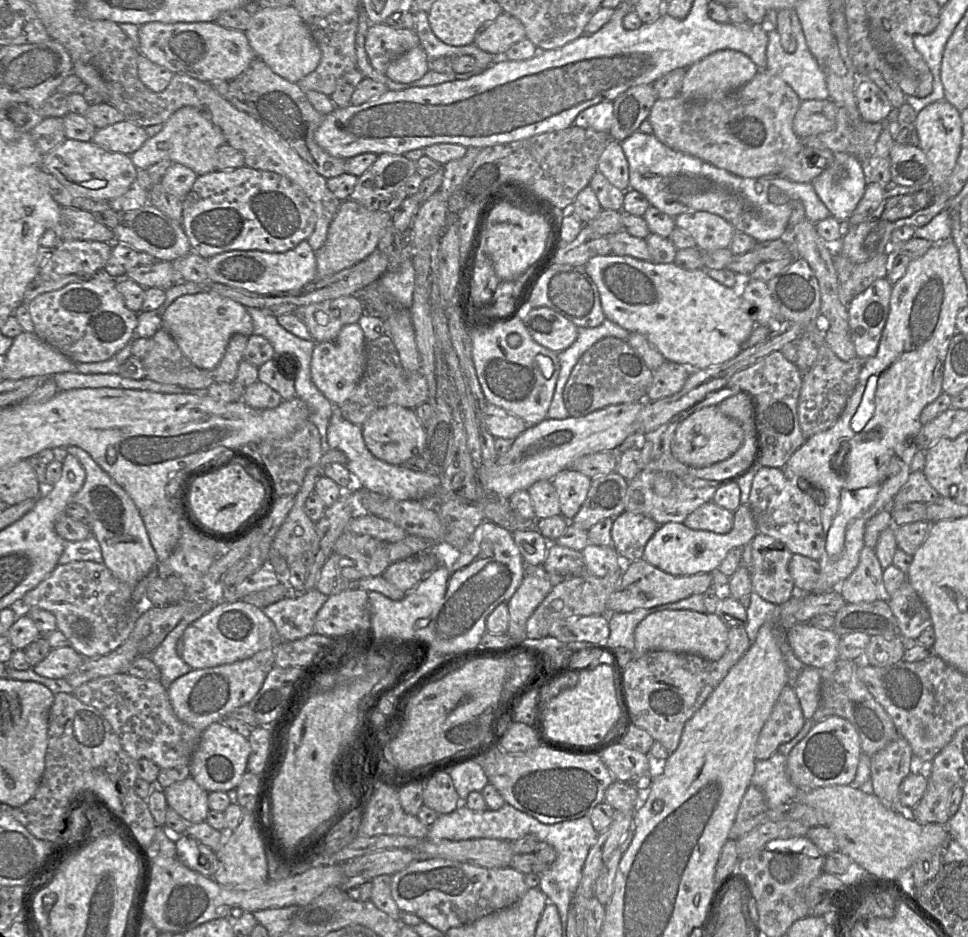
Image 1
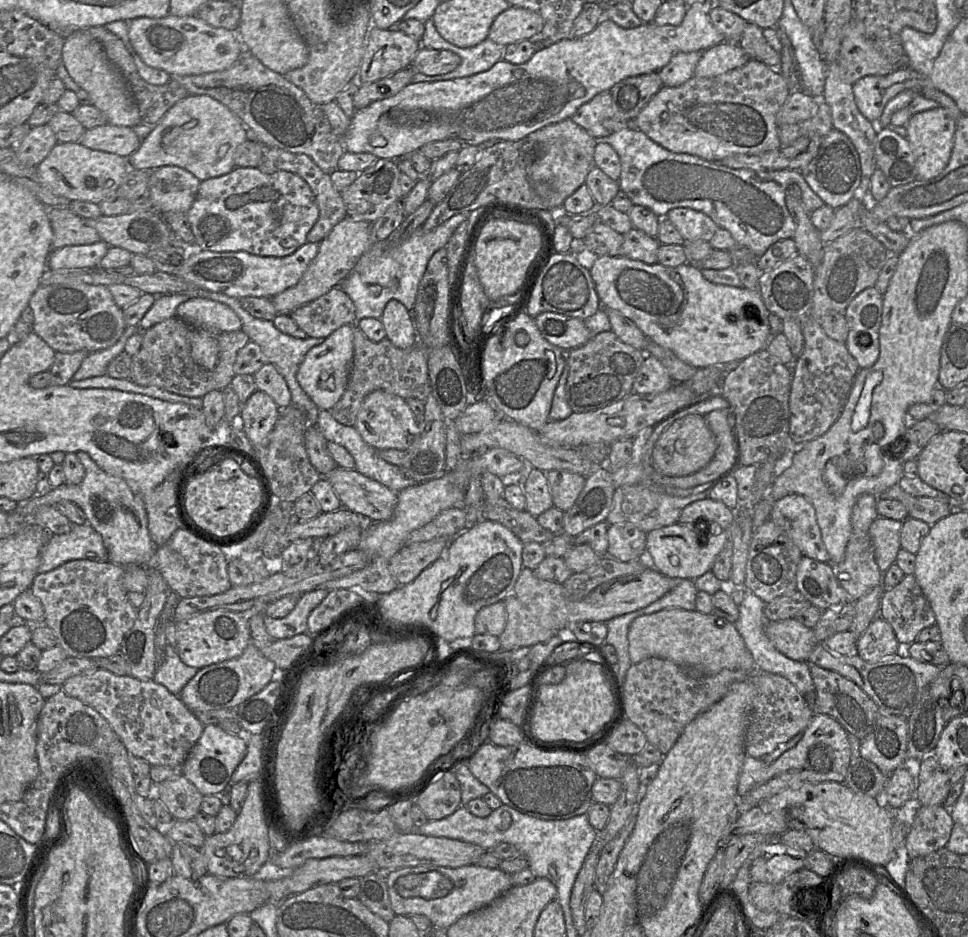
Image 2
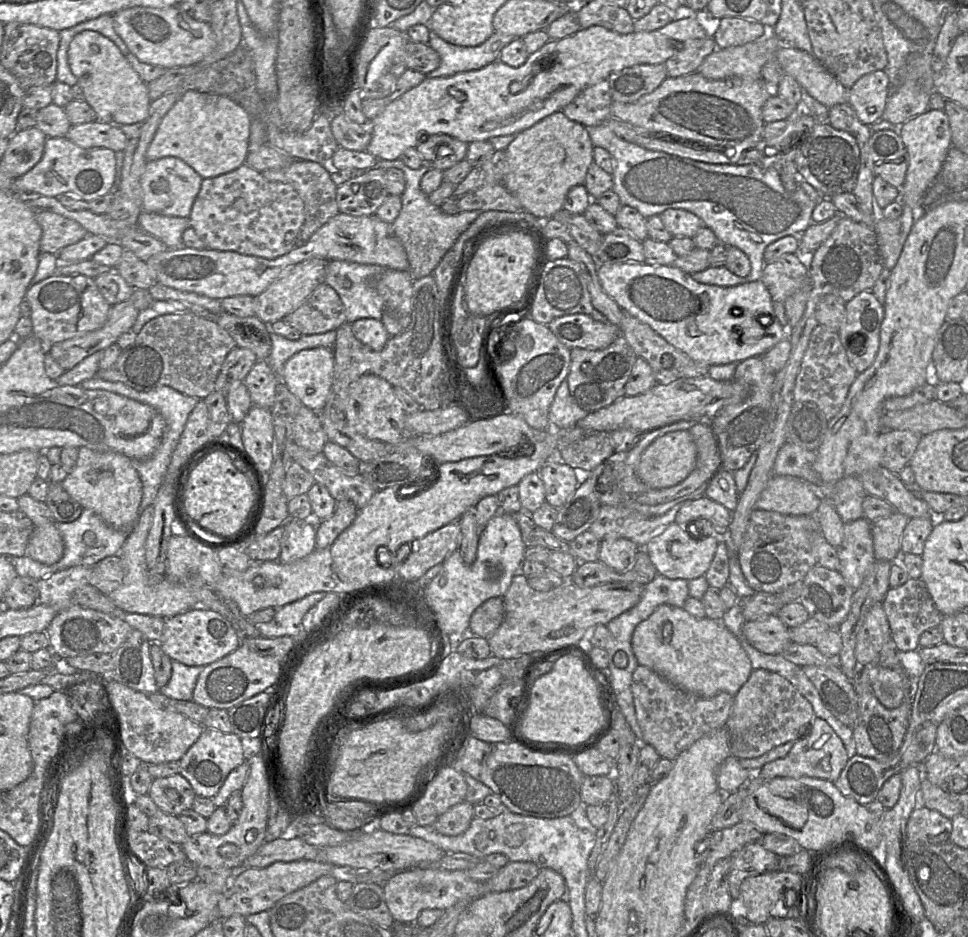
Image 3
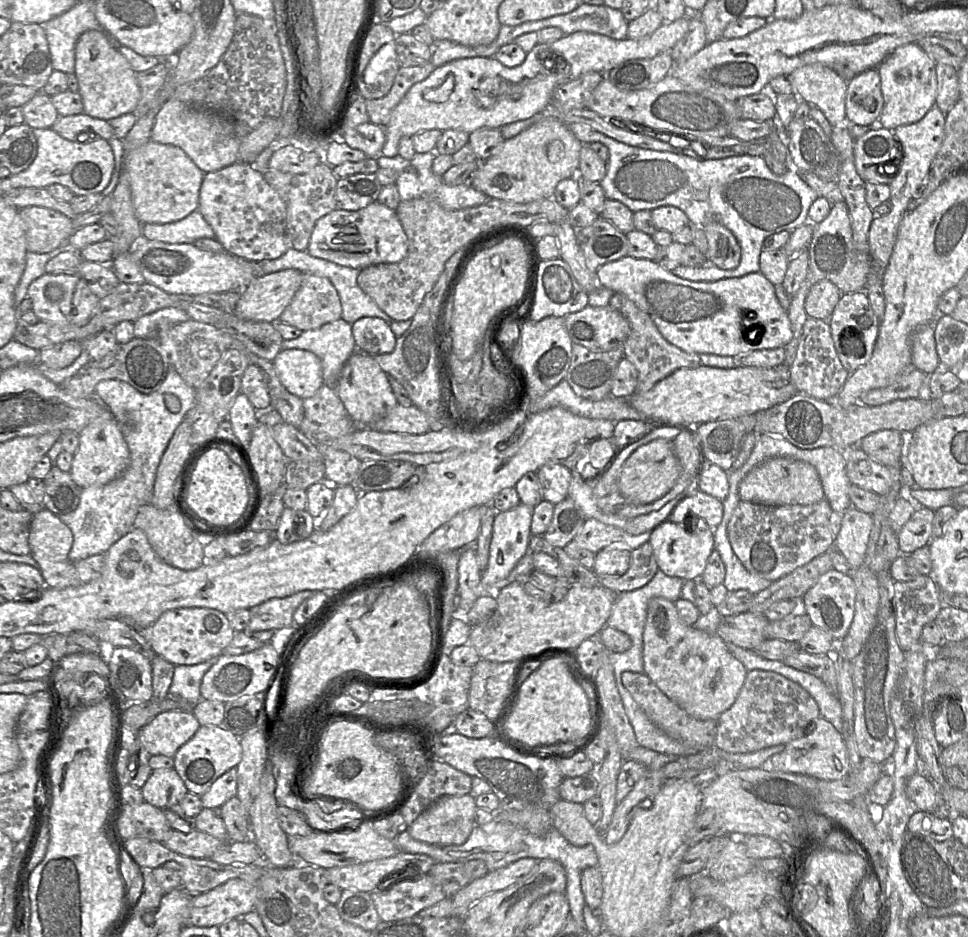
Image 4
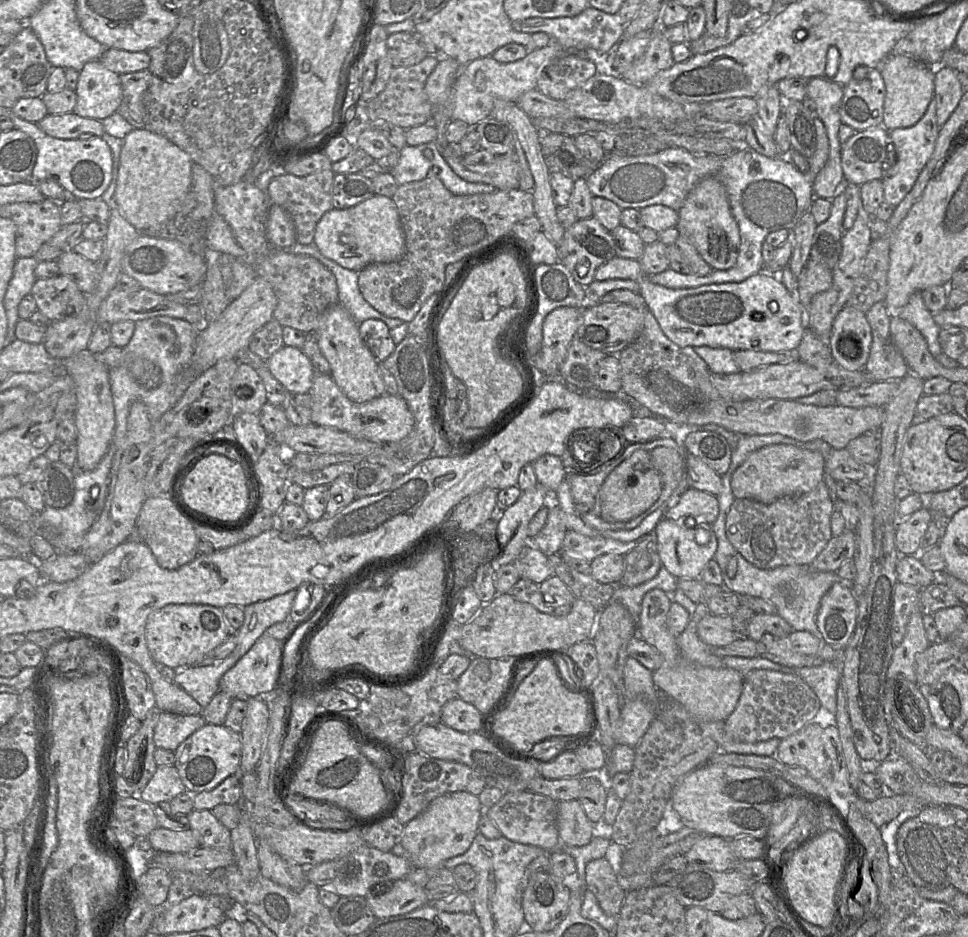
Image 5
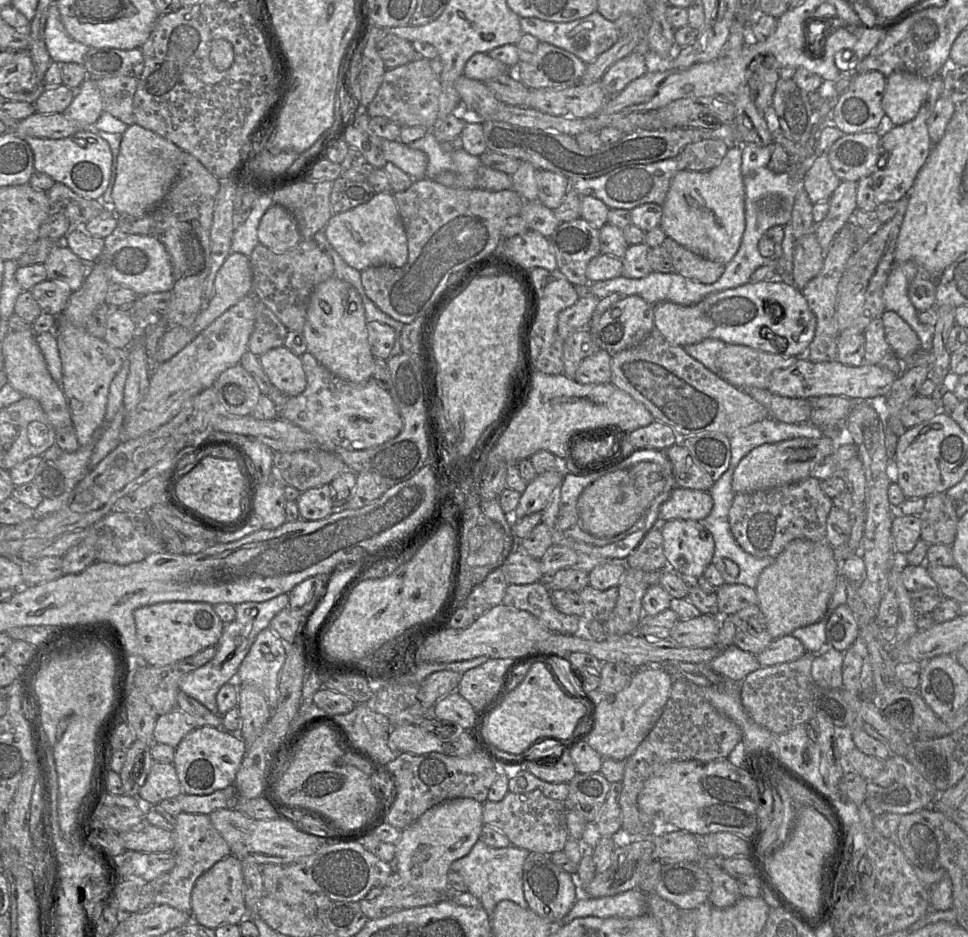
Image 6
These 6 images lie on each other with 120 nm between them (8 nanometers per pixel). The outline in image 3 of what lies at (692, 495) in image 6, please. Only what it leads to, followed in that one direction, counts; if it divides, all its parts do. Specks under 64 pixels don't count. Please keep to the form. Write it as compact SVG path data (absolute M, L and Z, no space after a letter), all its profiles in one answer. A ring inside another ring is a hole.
M706 495L683 502L676 514L675 523L686 525L690 523L712 524L714 534L723 537L732 519L732 512L722 504L708 498Z

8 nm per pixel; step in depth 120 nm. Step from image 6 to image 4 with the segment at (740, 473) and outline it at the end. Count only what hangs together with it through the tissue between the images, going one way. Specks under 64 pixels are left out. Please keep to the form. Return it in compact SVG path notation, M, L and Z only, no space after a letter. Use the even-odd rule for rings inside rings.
M785 457L769 459L751 469L739 485L740 500L770 506L809 505L825 498L817 469L810 463Z

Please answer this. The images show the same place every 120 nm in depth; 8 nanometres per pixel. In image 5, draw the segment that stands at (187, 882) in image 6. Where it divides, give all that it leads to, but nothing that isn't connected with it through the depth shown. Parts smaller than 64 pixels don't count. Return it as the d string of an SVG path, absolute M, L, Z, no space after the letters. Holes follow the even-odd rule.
M193 810L187 816L190 829L194 832L200 847L218 851L231 849L230 830L222 825L210 810Z

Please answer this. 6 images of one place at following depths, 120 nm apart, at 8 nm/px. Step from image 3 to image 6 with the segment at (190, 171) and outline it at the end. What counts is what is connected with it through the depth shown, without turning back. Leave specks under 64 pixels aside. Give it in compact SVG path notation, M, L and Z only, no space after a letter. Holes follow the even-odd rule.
M137 124L122 134L112 189L113 210L118 216L142 218L163 200L175 181L182 150L162 136Z

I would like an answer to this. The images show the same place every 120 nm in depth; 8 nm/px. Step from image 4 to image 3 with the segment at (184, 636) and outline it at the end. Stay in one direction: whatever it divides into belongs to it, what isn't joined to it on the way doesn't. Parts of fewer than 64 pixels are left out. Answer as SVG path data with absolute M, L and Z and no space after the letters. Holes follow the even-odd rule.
M196 606L166 619L163 638L159 644L171 660L188 666L207 666L236 651L240 639L225 617L206 607Z

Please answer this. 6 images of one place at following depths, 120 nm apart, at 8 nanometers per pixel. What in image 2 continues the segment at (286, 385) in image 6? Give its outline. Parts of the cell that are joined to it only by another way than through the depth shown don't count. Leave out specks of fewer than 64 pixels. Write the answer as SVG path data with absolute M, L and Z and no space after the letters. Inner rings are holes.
M354 324L336 329L321 344L312 347L299 366L297 381L320 410L330 410L345 392L354 355L353 330Z

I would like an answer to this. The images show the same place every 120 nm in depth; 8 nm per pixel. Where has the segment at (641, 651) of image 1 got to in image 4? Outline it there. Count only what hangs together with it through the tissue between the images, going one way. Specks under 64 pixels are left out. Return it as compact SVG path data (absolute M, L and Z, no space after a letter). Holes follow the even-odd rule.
M661 597L649 600L643 631L644 673L673 702L699 720L718 719L737 699L748 671L716 633L708 634L682 622L675 603Z

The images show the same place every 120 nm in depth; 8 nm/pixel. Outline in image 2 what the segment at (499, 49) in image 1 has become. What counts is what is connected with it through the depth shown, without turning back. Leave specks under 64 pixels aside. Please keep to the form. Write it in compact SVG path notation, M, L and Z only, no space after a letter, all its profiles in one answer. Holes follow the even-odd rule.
M509 6L500 13L490 27L488 38L502 46L532 39L544 26L542 16L532 10Z

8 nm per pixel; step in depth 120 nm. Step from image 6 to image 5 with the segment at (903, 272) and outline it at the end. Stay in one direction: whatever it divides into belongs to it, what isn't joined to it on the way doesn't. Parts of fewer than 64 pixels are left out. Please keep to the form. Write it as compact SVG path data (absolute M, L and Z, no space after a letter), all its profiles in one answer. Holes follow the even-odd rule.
M920 292L911 295L908 303L893 312L897 316L911 323L925 338L930 353L936 357L942 353L939 342L940 327L934 322L933 313L925 306Z

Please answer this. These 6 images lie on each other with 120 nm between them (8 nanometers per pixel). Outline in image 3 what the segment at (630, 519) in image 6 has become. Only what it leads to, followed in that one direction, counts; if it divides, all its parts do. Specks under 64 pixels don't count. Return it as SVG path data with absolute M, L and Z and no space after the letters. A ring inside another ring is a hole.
M689 430L657 437L642 453L637 476L652 489L674 486L695 468L696 443Z

